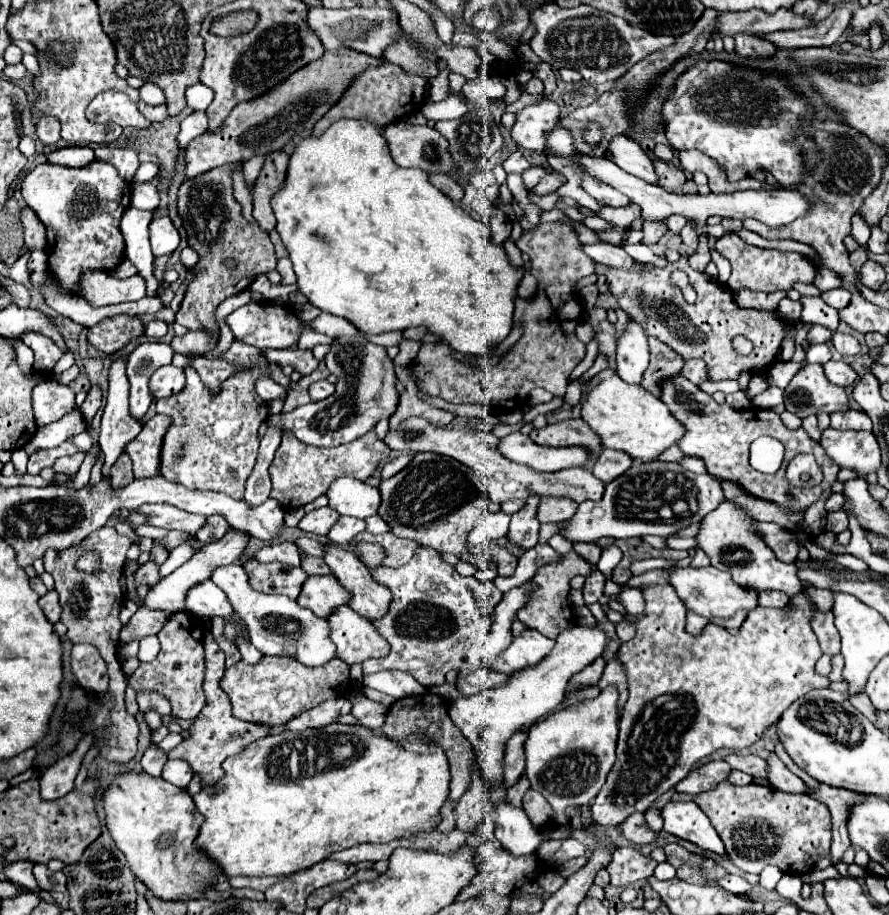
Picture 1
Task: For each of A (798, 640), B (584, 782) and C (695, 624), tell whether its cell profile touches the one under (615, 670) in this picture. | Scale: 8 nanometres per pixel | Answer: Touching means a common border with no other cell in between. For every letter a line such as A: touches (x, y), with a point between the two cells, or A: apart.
A: touches (626, 679)
B: touches (618, 694)
C: apart

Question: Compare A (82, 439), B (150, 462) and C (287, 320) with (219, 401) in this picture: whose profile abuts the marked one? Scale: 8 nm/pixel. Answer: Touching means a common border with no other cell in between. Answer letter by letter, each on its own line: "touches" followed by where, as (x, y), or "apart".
A: apart
B: touches (163, 439)
C: touches (248, 344)

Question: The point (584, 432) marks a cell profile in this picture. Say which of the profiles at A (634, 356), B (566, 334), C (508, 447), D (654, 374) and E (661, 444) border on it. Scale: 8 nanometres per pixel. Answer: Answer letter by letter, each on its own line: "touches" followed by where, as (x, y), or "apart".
A: apart
B: apart
C: touches (561, 446)
D: apart
E: touches (593, 431)

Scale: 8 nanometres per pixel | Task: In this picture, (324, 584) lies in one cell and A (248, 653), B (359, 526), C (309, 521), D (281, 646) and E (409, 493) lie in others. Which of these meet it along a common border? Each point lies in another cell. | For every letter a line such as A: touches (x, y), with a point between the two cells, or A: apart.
A: apart
B: apart
C: apart
D: touches (310, 610)
E: apart

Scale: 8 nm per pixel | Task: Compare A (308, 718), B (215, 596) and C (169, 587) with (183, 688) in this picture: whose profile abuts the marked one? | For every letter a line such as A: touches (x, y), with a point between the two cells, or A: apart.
A: apart
B: touches (194, 615)
C: touches (176, 612)

